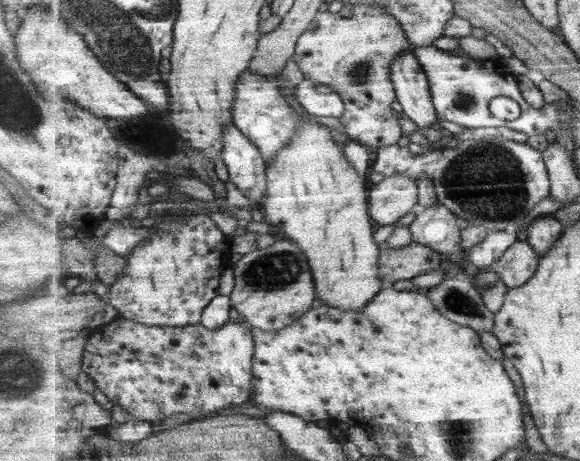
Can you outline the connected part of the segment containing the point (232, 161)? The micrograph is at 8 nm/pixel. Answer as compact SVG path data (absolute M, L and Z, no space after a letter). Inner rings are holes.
M233 122L226 124L223 131L223 147L222 158L229 180L251 202L260 204L268 189L268 162L261 151Z

